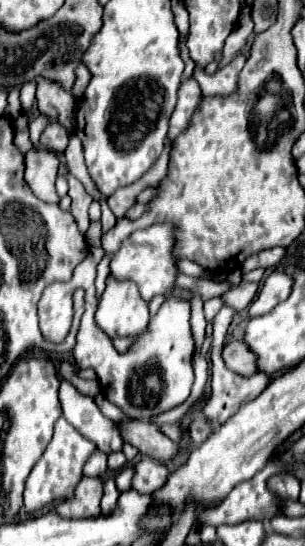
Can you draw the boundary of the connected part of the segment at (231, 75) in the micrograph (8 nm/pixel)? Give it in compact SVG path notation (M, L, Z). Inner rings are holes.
M239 53L227 67L221 69L221 73L215 73L211 77L205 77L201 69L195 69L195 79L199 81L205 97L227 97L237 91L237 79L243 65L245 65L245 57Z

